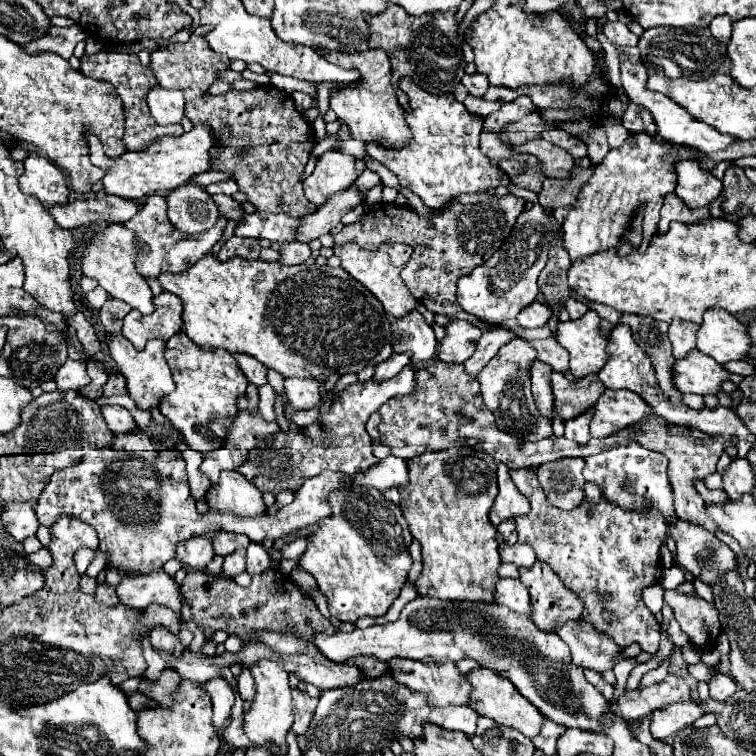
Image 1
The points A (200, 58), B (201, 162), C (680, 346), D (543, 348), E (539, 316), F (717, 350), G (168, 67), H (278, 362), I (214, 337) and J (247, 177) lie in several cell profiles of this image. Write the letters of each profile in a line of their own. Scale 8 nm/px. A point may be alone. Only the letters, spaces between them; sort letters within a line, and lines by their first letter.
A G
B
C
D
E
F
H I
J

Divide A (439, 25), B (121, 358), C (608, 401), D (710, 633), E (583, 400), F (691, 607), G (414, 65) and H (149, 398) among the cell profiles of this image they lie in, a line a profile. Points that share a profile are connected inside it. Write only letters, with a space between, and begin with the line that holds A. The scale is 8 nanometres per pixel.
A G
B H
C
D F
E

